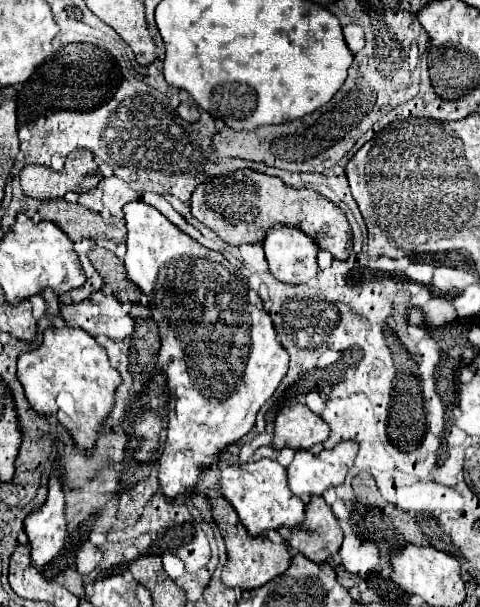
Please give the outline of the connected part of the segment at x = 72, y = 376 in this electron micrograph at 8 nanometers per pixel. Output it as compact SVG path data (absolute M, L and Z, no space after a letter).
M46 328L42 344L18 356L18 380L24 386L30 406L40 414L52 414L68 428L74 442L92 452L98 428L114 404L114 390L120 384L118 370L108 362L106 350L82 328Z

